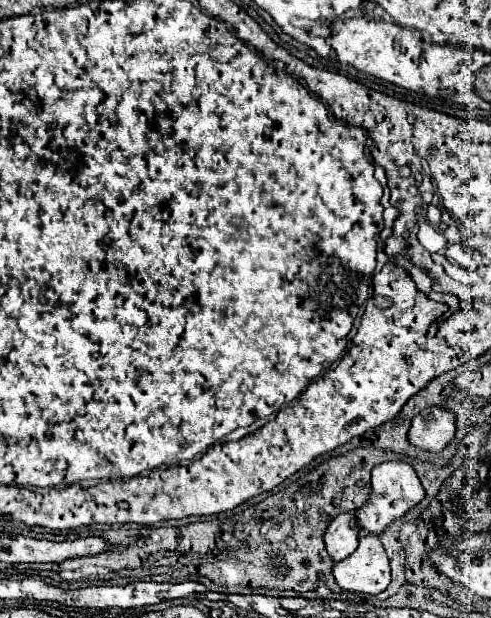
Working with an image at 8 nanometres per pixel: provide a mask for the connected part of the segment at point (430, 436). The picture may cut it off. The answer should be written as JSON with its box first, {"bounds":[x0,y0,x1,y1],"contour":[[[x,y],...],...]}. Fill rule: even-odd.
{"bounds":[408,409,456,451],"contour":[[[426,409],[412,419],[408,433],[410,441],[416,441],[416,448],[426,451],[442,451],[456,433],[456,415],[444,409]]]}

